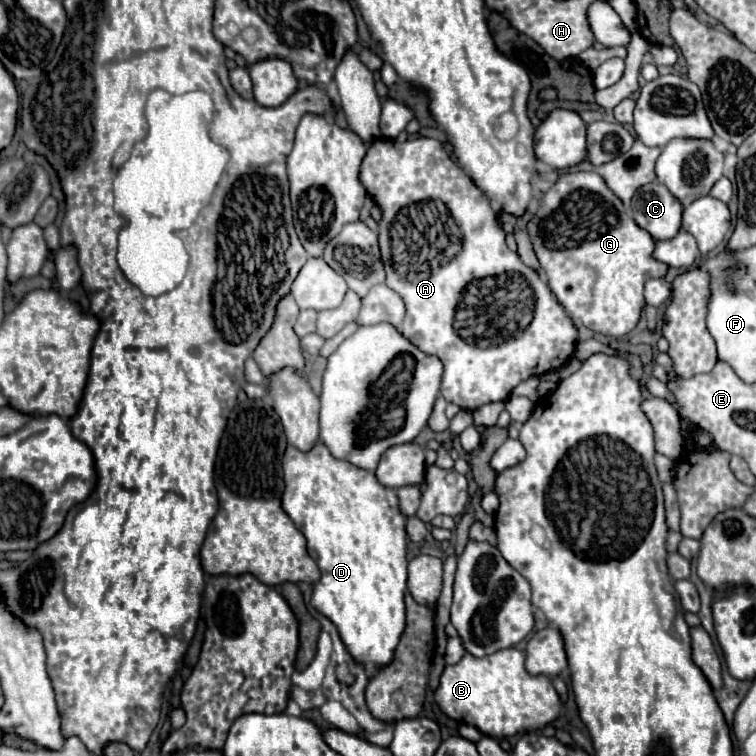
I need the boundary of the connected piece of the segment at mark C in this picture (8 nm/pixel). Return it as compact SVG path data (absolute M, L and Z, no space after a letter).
M659 181L647 183L639 191L635 191L631 209L635 223L651 233L655 241L673 239L681 227L679 221L683 207Z

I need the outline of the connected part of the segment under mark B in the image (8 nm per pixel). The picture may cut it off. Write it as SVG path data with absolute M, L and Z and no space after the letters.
M509 647L483 659L465 653L459 663L445 665L439 687L433 693L439 709L461 723L475 725L489 737L513 737L517 733L541 729L559 717L561 703L553 683L545 675L529 675L523 651Z

